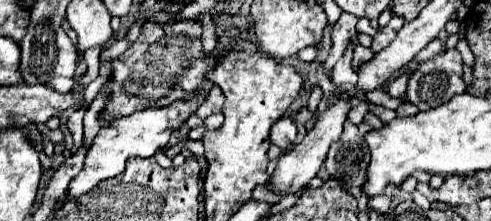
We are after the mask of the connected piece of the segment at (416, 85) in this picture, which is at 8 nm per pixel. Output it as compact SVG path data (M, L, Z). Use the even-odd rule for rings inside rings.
M453 48L419 64L409 76L405 98L419 110L429 110L445 104L455 94L467 88L463 80L463 60Z

